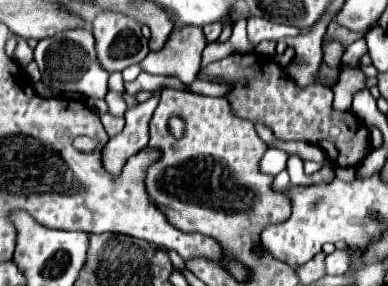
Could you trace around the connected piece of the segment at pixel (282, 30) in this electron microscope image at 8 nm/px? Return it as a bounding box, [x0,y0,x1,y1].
[247,17,300,45]

